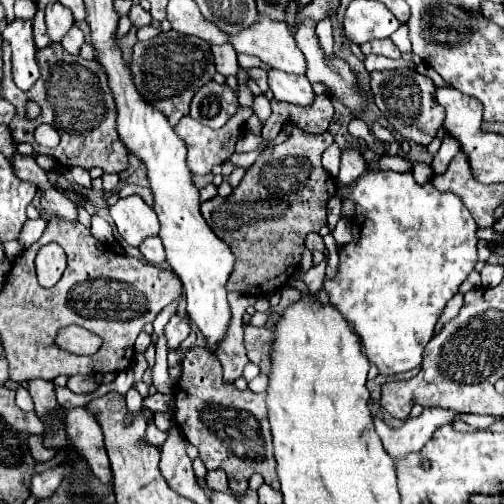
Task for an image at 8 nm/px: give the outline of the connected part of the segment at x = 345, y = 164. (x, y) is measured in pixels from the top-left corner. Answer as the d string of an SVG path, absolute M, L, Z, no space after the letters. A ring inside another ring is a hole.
M346 150L342 154L342 164L340 164L340 172L338 172L338 180L342 184L348 184L350 180L356 180L360 174L364 172L364 158L360 152L350 152Z

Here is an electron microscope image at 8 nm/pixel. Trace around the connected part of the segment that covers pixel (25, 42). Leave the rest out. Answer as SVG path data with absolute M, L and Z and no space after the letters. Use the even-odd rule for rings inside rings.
M12 20L2 28L2 38L8 40L12 44L12 74L14 74L14 82L20 90L30 90L34 86L34 82L40 76L38 64L36 64L36 46L34 46L34 38L32 38L32 22L30 20Z

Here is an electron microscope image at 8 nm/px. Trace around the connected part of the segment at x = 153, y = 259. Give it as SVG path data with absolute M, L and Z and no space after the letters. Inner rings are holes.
M150 236L148 240L144 240L138 250L142 252L142 256L150 262L150 264L162 264L166 260L166 254L164 254L164 246L162 246L162 240L160 236Z

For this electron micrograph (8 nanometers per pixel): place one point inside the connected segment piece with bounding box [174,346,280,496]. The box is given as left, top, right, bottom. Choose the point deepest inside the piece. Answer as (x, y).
(230, 428)

